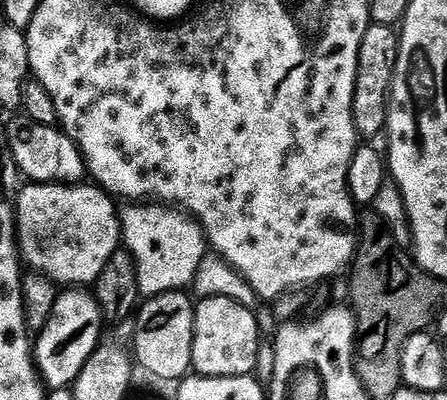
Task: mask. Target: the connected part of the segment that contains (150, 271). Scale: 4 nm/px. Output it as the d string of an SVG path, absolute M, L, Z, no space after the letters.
M128 204L119 211L122 246L136 268L136 290L144 296L165 294L171 290L183 291L196 281L196 273L206 257L206 239L199 222L187 213L168 204Z

